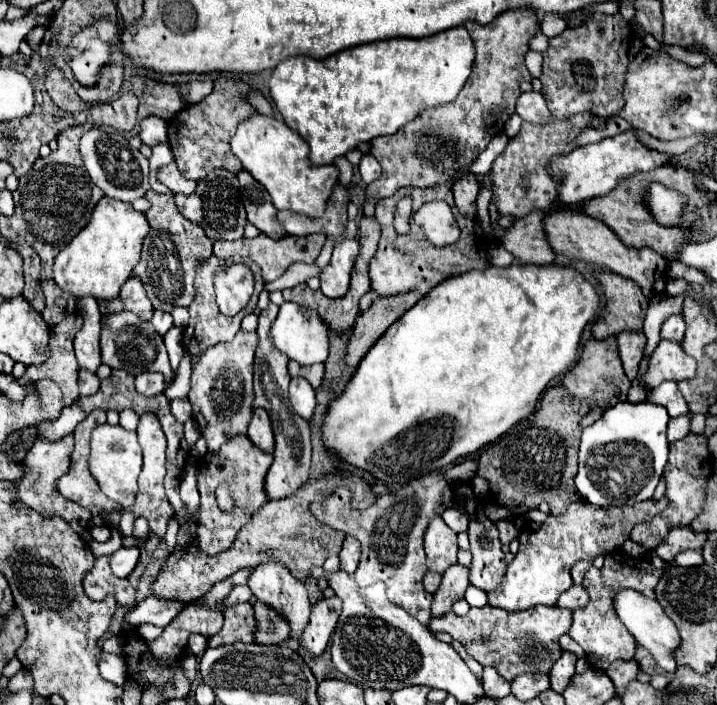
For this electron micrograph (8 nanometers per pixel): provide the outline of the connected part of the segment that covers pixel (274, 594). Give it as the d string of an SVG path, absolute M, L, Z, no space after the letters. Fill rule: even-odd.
M268 562L268 564L256 566L248 580L248 586L252 588L252 594L258 602L262 602L268 608L272 608L274 612L278 612L278 616L290 624L288 640L296 640L300 644L302 632L304 632L304 628L308 624L308 616L310 616L310 600L308 600L306 586L298 578L294 578L286 568L282 568L282 564L278 564L278 562Z

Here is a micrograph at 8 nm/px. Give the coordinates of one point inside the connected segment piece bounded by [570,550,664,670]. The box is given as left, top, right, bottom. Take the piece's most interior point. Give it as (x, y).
(596, 628)

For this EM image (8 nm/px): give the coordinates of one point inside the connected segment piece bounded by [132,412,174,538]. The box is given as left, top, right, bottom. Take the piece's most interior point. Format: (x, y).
(151, 503)

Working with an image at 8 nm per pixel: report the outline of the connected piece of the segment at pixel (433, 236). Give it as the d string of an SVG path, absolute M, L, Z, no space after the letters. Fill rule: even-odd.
M443 200L425 203L414 214L414 222L422 228L425 236L430 238L430 242L436 246L453 244L461 234L450 206Z

